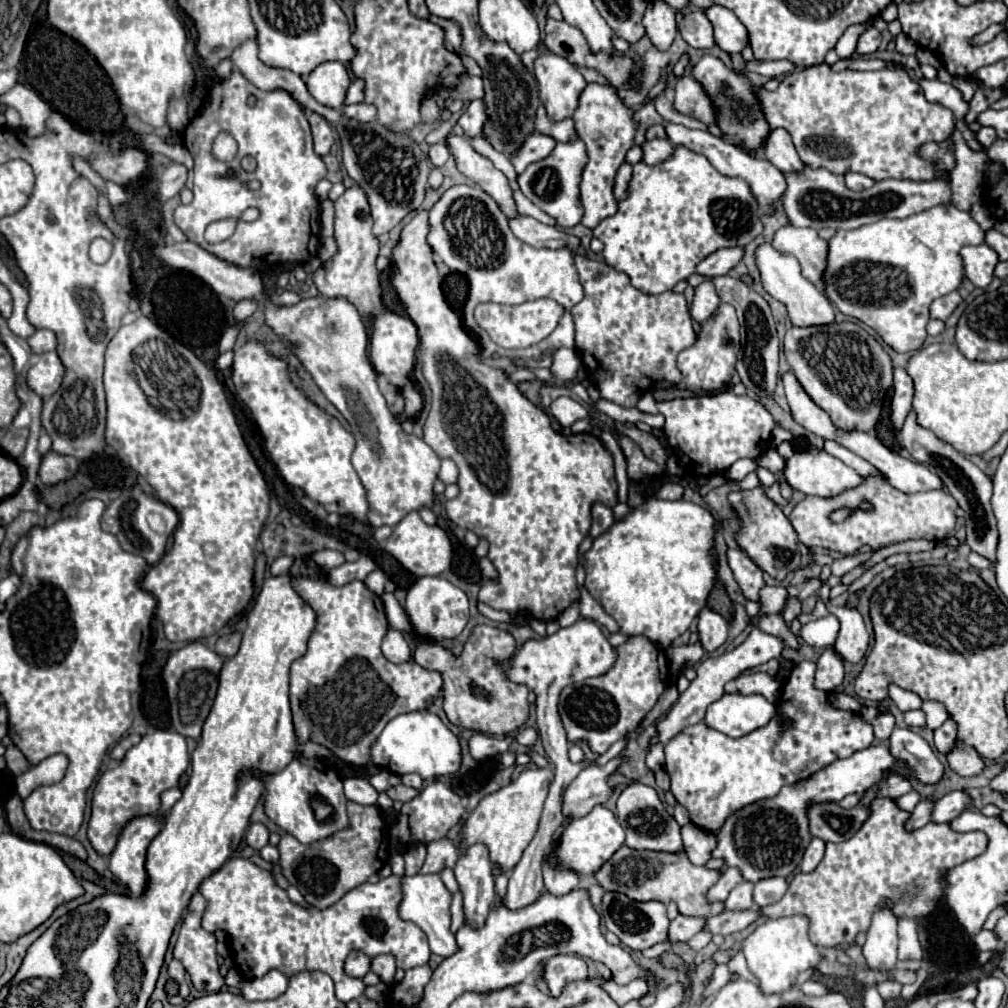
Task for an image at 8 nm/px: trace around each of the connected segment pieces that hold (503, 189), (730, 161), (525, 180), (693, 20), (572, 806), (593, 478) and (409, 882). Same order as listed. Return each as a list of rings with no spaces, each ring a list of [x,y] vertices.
[[[449,134],[445,138],[447,148],[451,150],[457,168],[461,174],[465,174],[471,182],[481,186],[497,204],[499,208],[507,214],[507,218],[517,216],[517,204],[513,198],[513,190],[509,186],[509,180],[501,170],[493,166],[493,162],[485,156],[481,156],[473,146],[469,136],[459,136],[459,134]]]
[[[665,122],[665,132],[667,132],[667,138],[673,146],[685,146],[693,152],[699,152],[703,156],[709,158],[709,162],[725,176],[737,176],[737,178],[743,178],[749,182],[753,194],[757,196],[759,200],[759,206],[765,210],[765,212],[773,212],[773,204],[781,198],[783,190],[785,190],[785,178],[783,174],[769,162],[769,160],[755,160],[755,158],[749,158],[749,154],[745,154],[743,150],[739,150],[737,146],[729,144],[729,142],[723,142],[721,138],[709,134],[709,132],[701,132],[701,130],[691,130],[691,128],[685,128],[681,124],[673,124],[673,122]]]
[[[573,140],[569,144],[557,144],[553,154],[549,158],[543,158],[535,164],[531,164],[517,180],[521,184],[521,192],[543,212],[553,216],[557,220],[557,226],[561,228],[573,228],[581,222],[583,218],[583,206],[581,206],[581,196],[579,196],[579,180],[581,180],[581,170],[583,164],[587,162],[585,154],[585,144],[579,140]]]
[[[703,10],[687,12],[683,22],[679,24],[679,32],[683,40],[699,50],[709,50],[715,46],[715,36],[713,36],[713,24],[705,16]]]
[[[613,758],[605,766],[583,768],[563,794],[563,808],[561,808],[563,818],[565,820],[581,818],[587,812],[591,812],[597,804],[603,804],[611,796],[607,776],[613,774],[619,764],[621,760]]]
[[[417,212],[401,230],[393,248],[391,286],[401,306],[419,330],[421,374],[427,380],[433,400],[423,424],[425,444],[443,460],[451,458],[459,468],[459,496],[447,500],[445,510],[453,524],[471,530],[489,542],[489,560],[499,572],[497,582],[487,582],[479,600],[495,610],[517,612],[531,610],[531,616],[547,622],[555,620],[577,596],[577,548],[591,526],[591,508],[595,502],[613,508],[617,504],[617,480],[613,456],[591,432],[561,434],[553,430],[549,416],[531,404],[509,378],[507,372],[483,362],[477,340],[465,330],[461,318],[449,308],[441,290],[441,276],[433,262],[433,248],[427,242],[429,212]]]
[[[437,874],[403,876],[403,900],[401,900],[401,904],[413,904],[409,908],[409,920],[415,922],[427,934],[433,954],[447,958],[457,951],[455,934],[450,931],[449,904],[451,904],[451,894],[443,886],[443,882]]]

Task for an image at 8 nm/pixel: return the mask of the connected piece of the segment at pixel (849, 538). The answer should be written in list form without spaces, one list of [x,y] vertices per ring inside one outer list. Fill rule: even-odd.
[[[865,476],[857,488],[849,488],[839,496],[833,498],[807,496],[793,508],[789,520],[805,546],[809,548],[823,546],[841,554],[855,554],[861,546],[871,546],[873,550],[879,550],[883,546],[911,538],[925,538],[933,542],[943,540],[956,526],[957,516],[954,513],[957,506],[959,506],[957,500],[947,490],[903,494],[889,486],[887,480],[881,476]],[[861,500],[869,500],[873,504],[873,510],[871,512],[857,510]],[[837,506],[851,506],[855,512],[845,522],[833,524],[829,522],[827,516]]]

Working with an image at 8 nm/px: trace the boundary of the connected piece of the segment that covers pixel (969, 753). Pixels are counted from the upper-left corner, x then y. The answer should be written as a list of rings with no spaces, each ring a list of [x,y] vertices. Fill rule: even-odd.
[[[957,740],[957,746],[947,756],[947,762],[959,776],[977,776],[985,768],[985,762],[981,760],[981,756],[971,746],[965,746],[965,742],[961,740]]]

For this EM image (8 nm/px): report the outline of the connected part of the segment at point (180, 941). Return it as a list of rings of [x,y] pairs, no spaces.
[[[195,894],[187,906],[187,914],[185,914],[185,920],[181,924],[181,930],[179,930],[179,938],[177,938],[177,944],[175,944],[175,950],[173,950],[173,956],[175,960],[179,960],[185,970],[189,972],[191,976],[191,982],[193,986],[199,990],[199,992],[219,992],[221,986],[225,984],[223,982],[223,976],[219,972],[219,962],[217,962],[217,952],[215,952],[215,936],[211,932],[207,932],[203,926],[201,926],[201,918],[207,910],[207,900],[203,898],[203,894]]]

